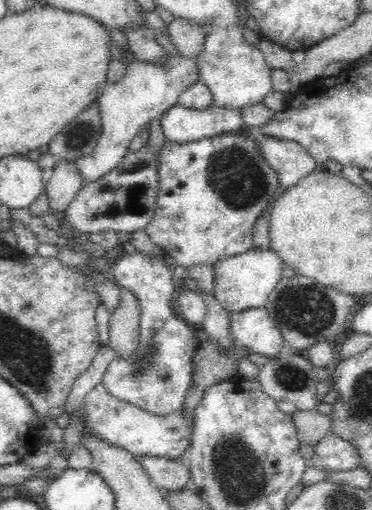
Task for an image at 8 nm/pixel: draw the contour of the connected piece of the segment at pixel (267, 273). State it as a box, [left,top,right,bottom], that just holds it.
[213,246,284,313]

